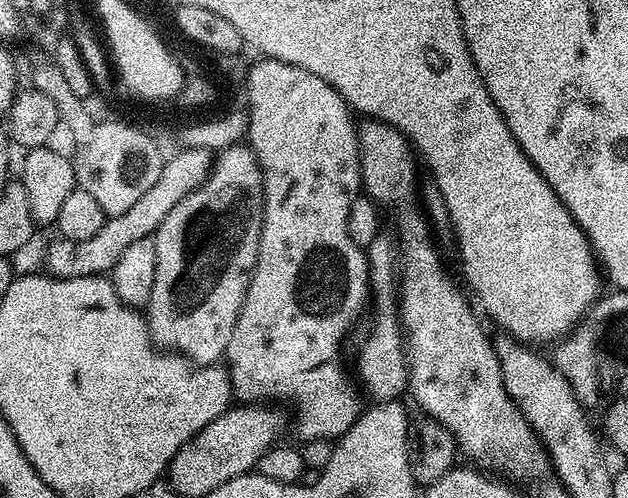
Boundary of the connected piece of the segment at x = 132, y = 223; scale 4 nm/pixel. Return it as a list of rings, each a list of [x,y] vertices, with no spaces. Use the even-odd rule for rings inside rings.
[[[181,147],[179,151],[165,159],[162,174],[158,174],[158,182],[154,182],[154,186],[150,186],[150,190],[146,190],[146,194],[142,194],[142,198],[138,198],[138,202],[134,202],[134,206],[130,206],[126,214],[107,217],[102,230],[98,230],[94,238],[86,238],[86,242],[53,239],[48,245],[43,267],[53,277],[61,280],[111,273],[114,262],[118,262],[126,246],[155,234],[162,226],[166,214],[170,214],[170,210],[174,210],[174,206],[178,206],[178,202],[182,202],[186,194],[198,190],[198,186],[202,186],[202,182],[212,171],[214,156],[209,149]]]

